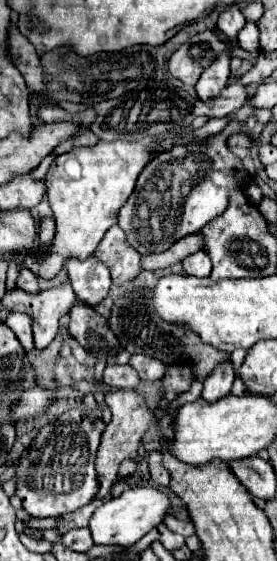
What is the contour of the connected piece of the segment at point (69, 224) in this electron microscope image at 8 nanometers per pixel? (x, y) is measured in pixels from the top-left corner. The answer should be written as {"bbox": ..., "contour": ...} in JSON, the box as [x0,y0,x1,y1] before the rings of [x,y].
{"bbox":[23,138,155,280],"contour":[[[151,138],[139,142],[99,142],[89,148],[73,148],[67,154],[55,156],[45,176],[47,200],[57,222],[55,238],[49,244],[39,244],[31,254],[27,254],[23,258],[23,266],[39,278],[51,280],[59,274],[67,258],[89,258],[105,232],[117,224],[119,208],[133,192],[137,174],[153,156],[149,150],[151,144],[155,144]]]}

